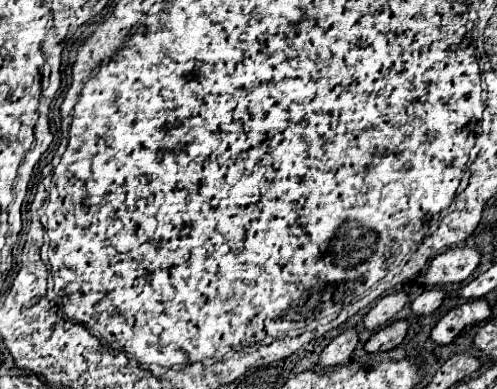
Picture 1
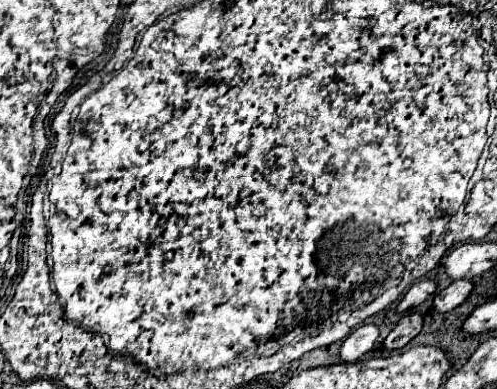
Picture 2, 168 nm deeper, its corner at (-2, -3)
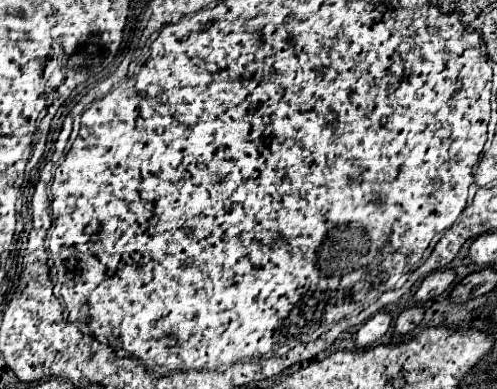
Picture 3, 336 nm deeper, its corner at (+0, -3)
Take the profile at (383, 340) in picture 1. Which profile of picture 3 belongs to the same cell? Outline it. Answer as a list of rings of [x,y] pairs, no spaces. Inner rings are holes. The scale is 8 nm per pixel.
[[[413,307],[413,309],[405,309],[399,317],[397,317],[397,321],[395,321],[395,335],[399,335],[399,337],[403,337],[403,335],[407,335],[407,333],[411,333],[411,331],[415,331],[417,329],[417,325],[423,321],[423,309],[421,307]]]

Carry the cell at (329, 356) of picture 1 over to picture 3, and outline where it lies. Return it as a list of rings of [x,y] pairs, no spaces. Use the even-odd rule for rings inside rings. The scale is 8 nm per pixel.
[[[377,313],[367,323],[361,325],[361,329],[355,335],[355,345],[359,349],[373,345],[375,341],[379,341],[387,333],[389,327],[391,327],[391,315],[389,313]]]

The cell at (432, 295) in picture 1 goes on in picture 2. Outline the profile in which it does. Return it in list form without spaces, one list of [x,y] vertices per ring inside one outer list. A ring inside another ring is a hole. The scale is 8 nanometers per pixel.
[[[459,279],[459,281],[453,281],[447,289],[443,289],[441,293],[435,295],[435,301],[433,301],[433,309],[439,311],[439,313],[445,313],[445,311],[451,311],[455,307],[459,307],[461,303],[467,301],[469,293],[473,291],[473,281],[469,279]]]

